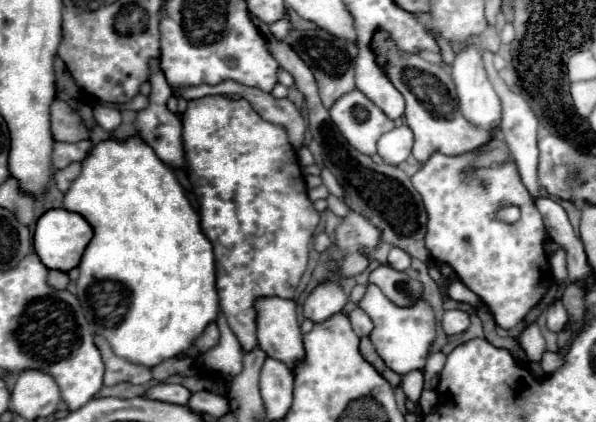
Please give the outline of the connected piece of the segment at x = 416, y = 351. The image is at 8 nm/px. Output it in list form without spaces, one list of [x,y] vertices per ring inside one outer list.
[[[370,283],[368,291],[362,297],[362,301],[358,303],[358,307],[370,315],[370,319],[374,323],[374,331],[372,331],[370,339],[372,339],[378,355],[384,359],[384,363],[392,371],[406,375],[414,369],[424,369],[426,357],[430,353],[430,345],[436,337],[436,319],[434,319],[430,305],[424,299],[420,299],[414,307],[398,307],[398,305],[390,303],[376,285]]]

